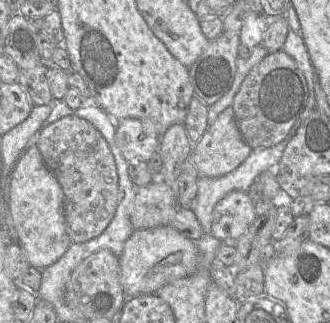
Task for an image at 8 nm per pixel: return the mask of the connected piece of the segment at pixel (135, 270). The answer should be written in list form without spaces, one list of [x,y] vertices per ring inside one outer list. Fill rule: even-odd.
[[[166,224],[134,230],[124,244],[119,262],[125,296],[134,297],[154,294],[165,284],[192,274],[198,267],[199,253],[194,240]]]

